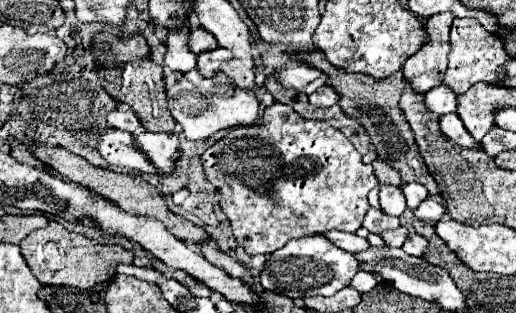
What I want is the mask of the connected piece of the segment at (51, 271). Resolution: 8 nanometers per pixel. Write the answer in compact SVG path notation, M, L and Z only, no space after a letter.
M50 222L48 228L40 228L30 232L22 242L22 256L26 258L32 274L42 284L52 286L74 286L74 288L92 288L98 282L112 282L116 276L118 264L132 264L134 252L122 248L120 244L100 244L84 234L76 234L66 230L60 222Z

